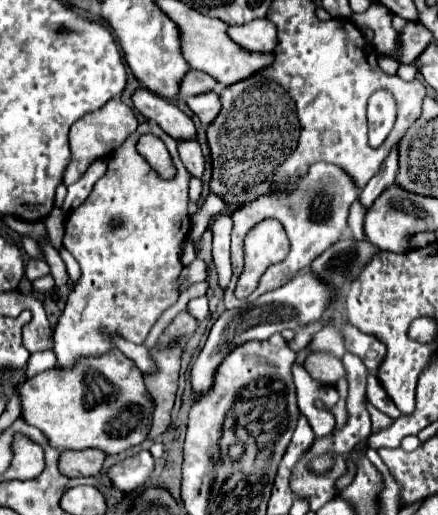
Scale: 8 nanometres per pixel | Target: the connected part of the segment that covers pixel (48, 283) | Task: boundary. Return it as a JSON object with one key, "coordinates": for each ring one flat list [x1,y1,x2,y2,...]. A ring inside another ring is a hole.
{"coordinates":[[49,274,47,276,41,277,32,282,32,287,34,290,43,293,49,293,55,289,55,282,52,276]]}

